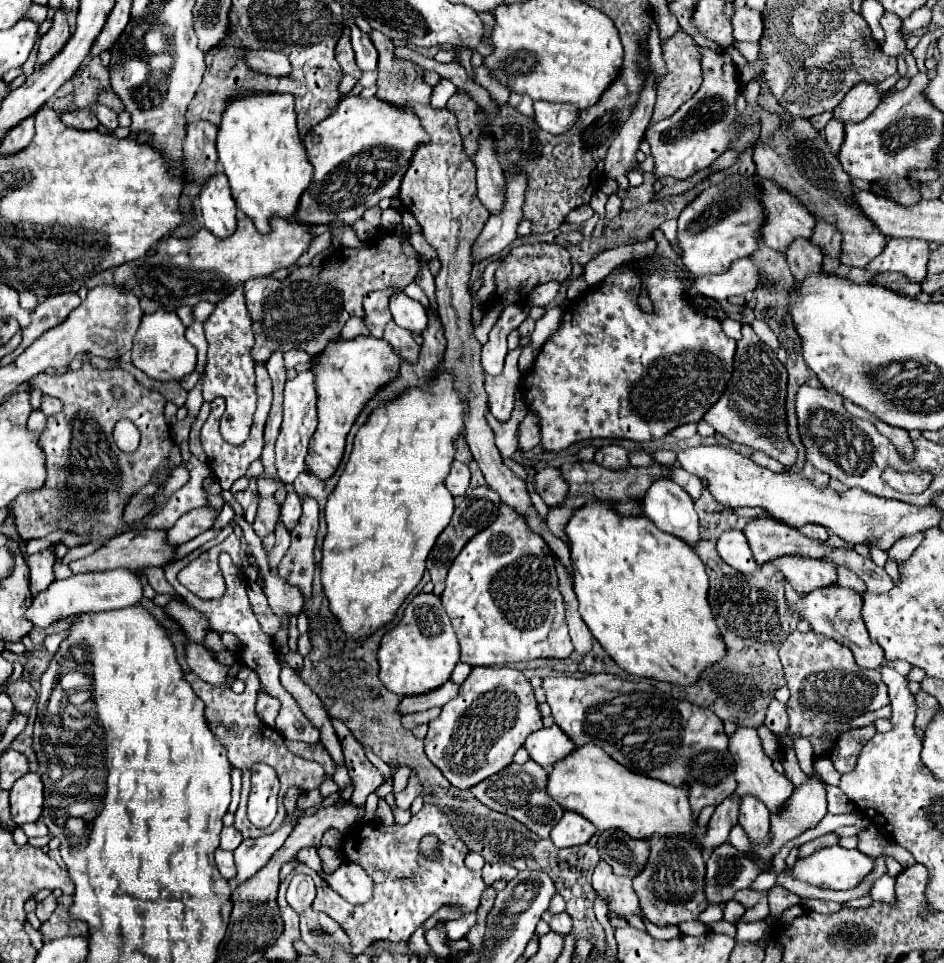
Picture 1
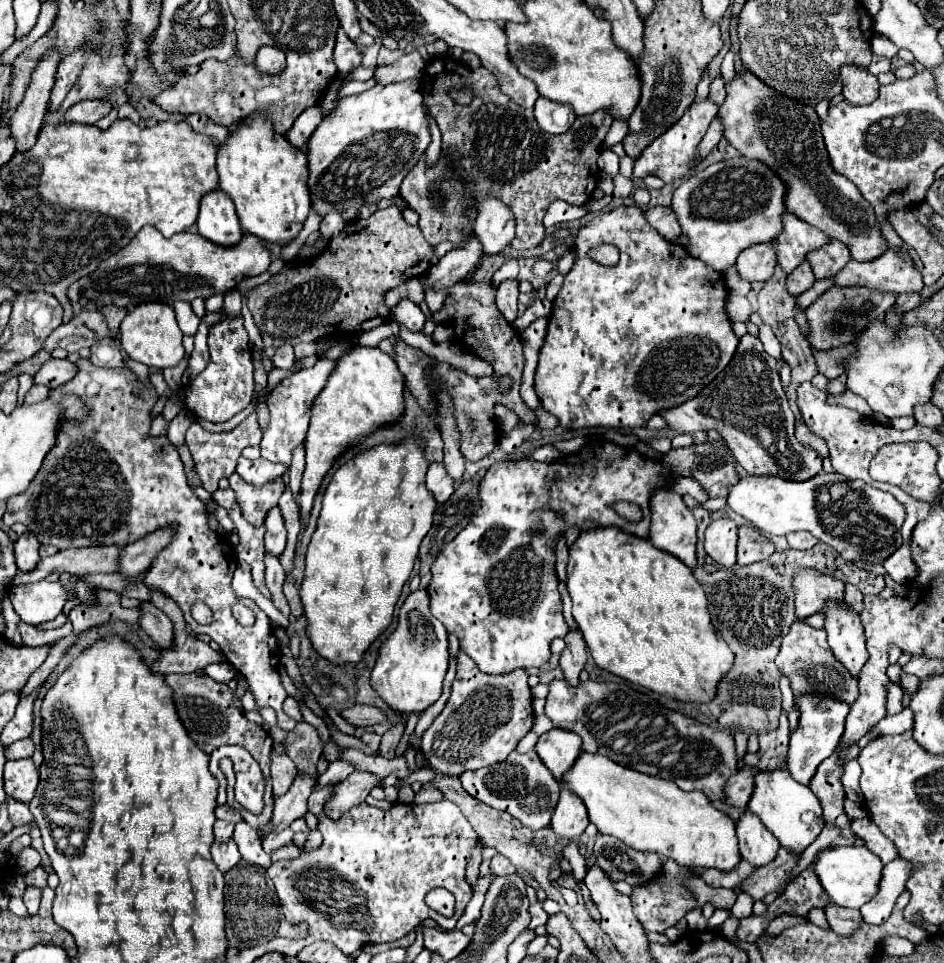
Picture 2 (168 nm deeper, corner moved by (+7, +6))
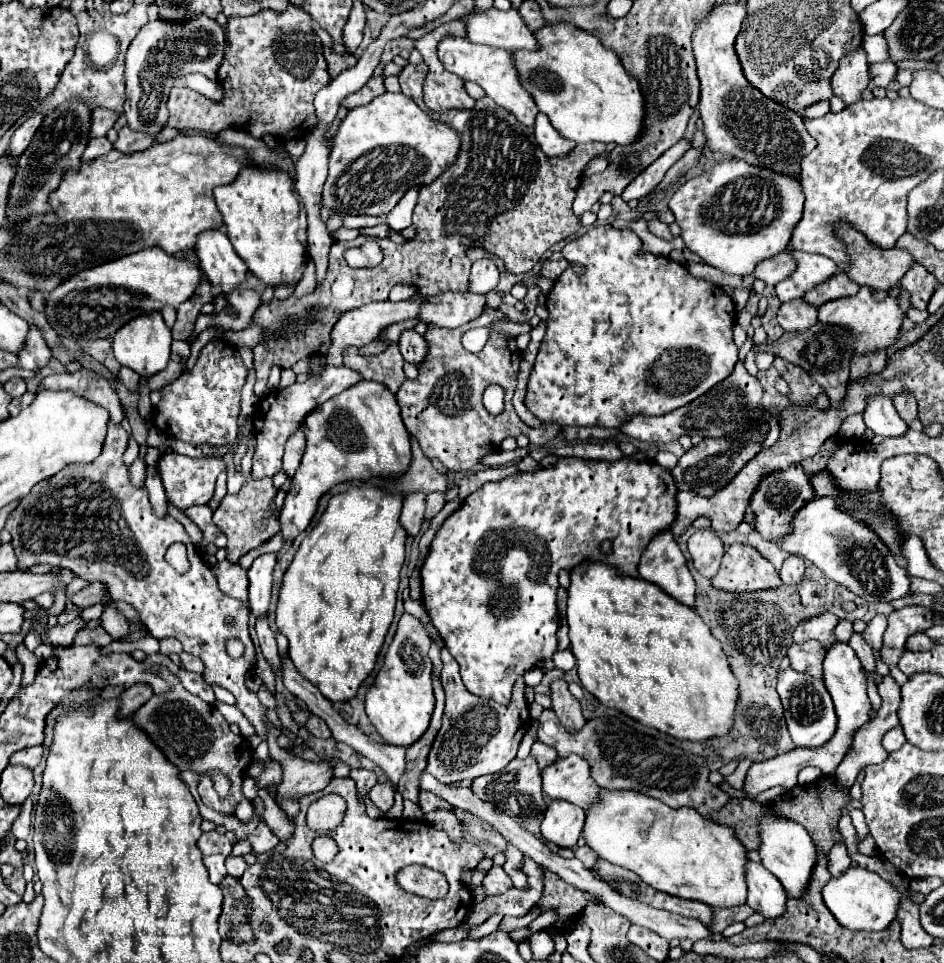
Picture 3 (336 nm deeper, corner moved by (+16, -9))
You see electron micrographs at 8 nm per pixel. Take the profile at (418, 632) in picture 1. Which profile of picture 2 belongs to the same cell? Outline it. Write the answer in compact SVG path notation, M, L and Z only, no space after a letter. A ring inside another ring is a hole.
M419 589L405 599L399 611L397 629L379 649L377 663L371 671L371 687L397 715L405 717L413 713L423 713L429 705L433 705L441 697L447 663L449 663L447 629L443 627L441 621L437 621L431 615L427 591Z

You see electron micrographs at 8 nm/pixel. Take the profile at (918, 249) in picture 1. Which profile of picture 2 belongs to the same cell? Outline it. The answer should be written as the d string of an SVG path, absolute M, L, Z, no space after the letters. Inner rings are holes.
M891 249L877 257L875 261L859 263L849 261L833 277L833 285L839 287L869 287L887 293L917 293L923 289L921 271L915 265L899 259Z

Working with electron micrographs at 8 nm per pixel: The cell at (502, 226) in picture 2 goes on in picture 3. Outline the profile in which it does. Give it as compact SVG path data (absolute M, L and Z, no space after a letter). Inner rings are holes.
M492 258L476 260L470 270L470 292L484 294L484 292L494 290L498 284L498 276L500 276L500 272Z

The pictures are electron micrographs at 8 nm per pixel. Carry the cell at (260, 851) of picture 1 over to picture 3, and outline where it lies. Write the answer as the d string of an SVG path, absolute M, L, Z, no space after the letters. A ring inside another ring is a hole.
M282 748L272 758L278 760L284 768L284 780L276 792L278 802L280 800L302 800L304 796L326 788L328 780L332 778L330 764L324 760L308 762L308 760L288 754Z

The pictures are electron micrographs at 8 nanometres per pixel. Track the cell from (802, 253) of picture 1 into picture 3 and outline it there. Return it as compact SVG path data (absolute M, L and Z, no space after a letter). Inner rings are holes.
M796 298L796 300L780 304L778 322L786 332L800 332L800 330L816 324L818 314L816 314L816 308L812 304L808 304L802 298Z

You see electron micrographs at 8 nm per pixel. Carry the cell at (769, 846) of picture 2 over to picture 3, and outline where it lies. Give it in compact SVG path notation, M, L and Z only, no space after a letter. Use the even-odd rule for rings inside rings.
M746 862L746 884L748 884L748 904L764 914L764 918L778 918L786 906L786 892L762 862Z

